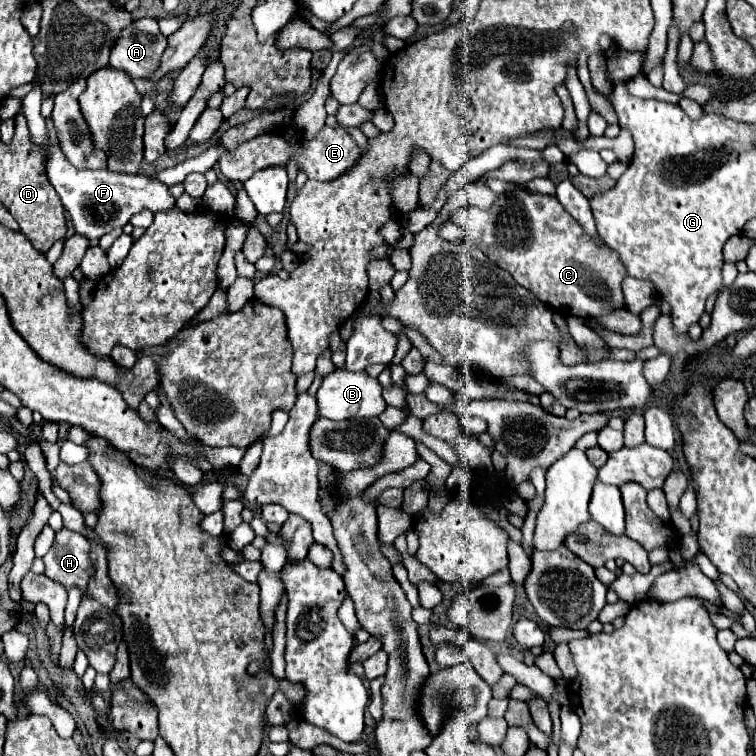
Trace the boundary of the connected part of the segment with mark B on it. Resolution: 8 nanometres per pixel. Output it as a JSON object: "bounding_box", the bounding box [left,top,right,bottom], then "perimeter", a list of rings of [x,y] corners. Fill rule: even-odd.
{"bounding_box":[316,370,386,420],"perimeter":[[[334,370],[332,374],[328,374],[316,392],[316,402],[318,402],[318,414],[330,420],[378,416],[386,408],[380,382],[368,376],[366,372],[348,372],[348,370]]]}

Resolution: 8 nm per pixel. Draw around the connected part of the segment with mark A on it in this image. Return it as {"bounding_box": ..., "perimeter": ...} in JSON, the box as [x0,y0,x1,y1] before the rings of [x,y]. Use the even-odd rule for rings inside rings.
{"bounding_box":[110,18,166,78],"perimeter":[[[138,18],[122,28],[110,50],[110,66],[124,70],[130,78],[146,78],[156,72],[166,38],[152,18]]]}

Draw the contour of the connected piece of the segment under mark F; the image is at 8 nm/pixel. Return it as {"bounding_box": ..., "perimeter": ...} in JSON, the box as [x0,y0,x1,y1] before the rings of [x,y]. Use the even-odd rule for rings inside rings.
{"bounding_box":[18,88,176,240],"perimeter":[[[32,88],[22,100],[18,114],[24,114],[30,130],[30,140],[36,146],[42,146],[48,150],[46,154],[46,176],[54,190],[58,192],[64,210],[68,210],[72,226],[76,234],[88,238],[88,240],[100,240],[104,234],[112,232],[112,228],[122,228],[128,224],[128,220],[140,212],[140,208],[152,208],[152,212],[164,212],[176,204],[176,200],[170,196],[168,186],[142,174],[124,174],[124,172],[110,172],[110,170],[76,170],[66,156],[60,152],[60,148],[50,140],[46,120],[40,114],[40,102],[42,92],[40,88]]]}

